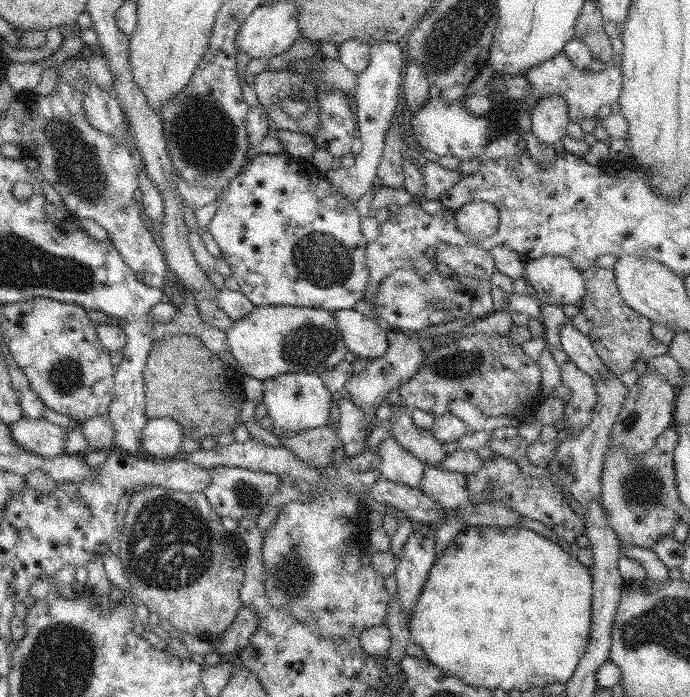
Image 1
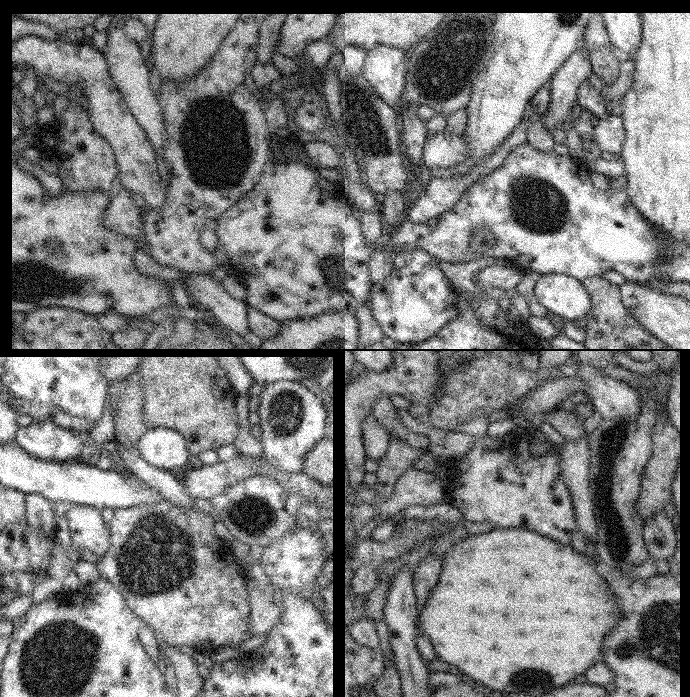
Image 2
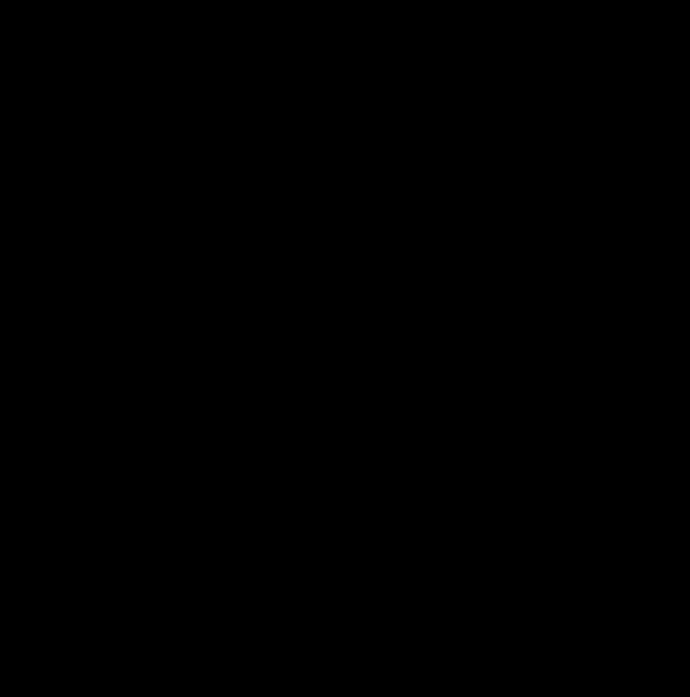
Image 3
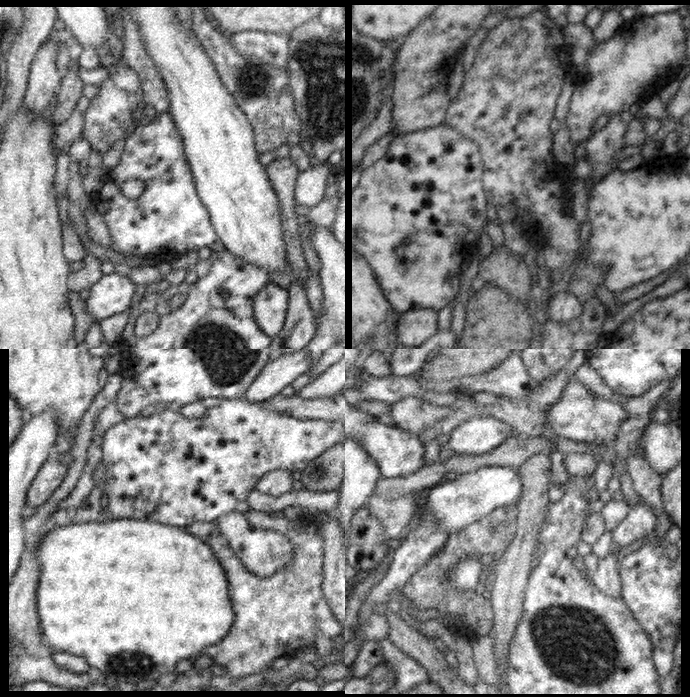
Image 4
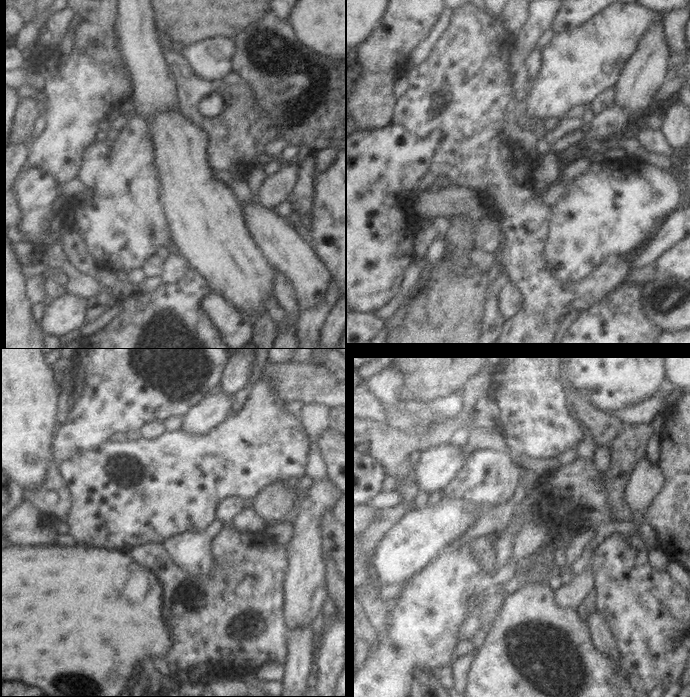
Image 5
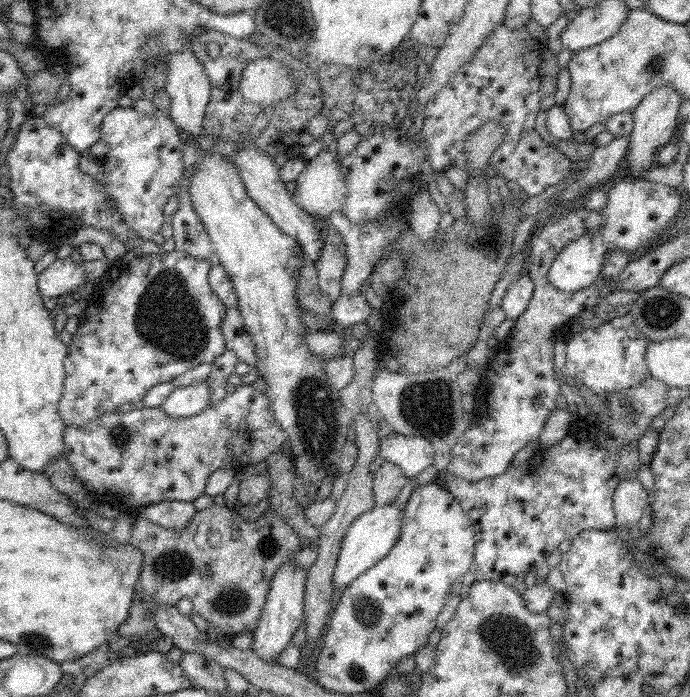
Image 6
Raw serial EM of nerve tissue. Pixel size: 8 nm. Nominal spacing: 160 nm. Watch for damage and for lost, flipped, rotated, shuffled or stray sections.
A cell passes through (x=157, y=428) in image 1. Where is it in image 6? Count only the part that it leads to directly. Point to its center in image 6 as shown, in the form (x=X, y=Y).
(x=411, y=455)

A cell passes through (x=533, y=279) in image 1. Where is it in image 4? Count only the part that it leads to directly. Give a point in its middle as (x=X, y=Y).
(x=111, y=295)

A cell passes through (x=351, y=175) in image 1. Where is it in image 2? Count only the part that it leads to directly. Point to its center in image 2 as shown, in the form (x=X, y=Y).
(x=385, y=68)

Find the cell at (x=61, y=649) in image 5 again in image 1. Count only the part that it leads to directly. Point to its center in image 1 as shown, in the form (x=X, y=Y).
(x=508, y=609)

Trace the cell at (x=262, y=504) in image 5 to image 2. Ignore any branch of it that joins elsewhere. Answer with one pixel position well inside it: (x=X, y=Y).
(x=323, y=464)

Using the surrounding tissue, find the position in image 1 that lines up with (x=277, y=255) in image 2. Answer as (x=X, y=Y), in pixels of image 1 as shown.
(x=266, y=242)

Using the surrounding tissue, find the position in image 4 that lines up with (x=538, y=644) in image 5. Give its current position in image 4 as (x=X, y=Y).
(x=552, y=622)

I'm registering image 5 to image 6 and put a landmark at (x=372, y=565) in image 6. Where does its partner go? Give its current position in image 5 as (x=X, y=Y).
(x=392, y=588)

